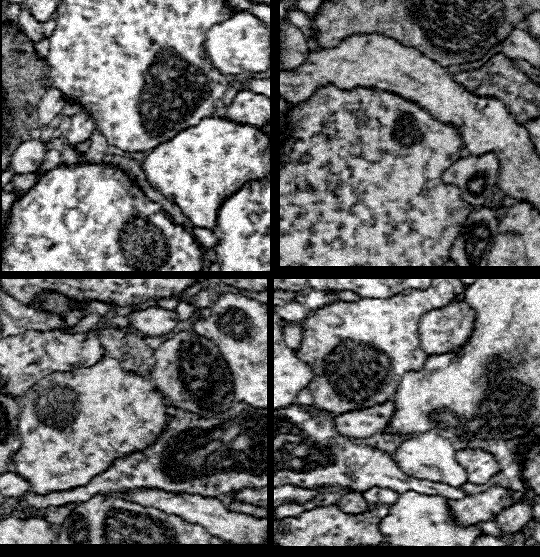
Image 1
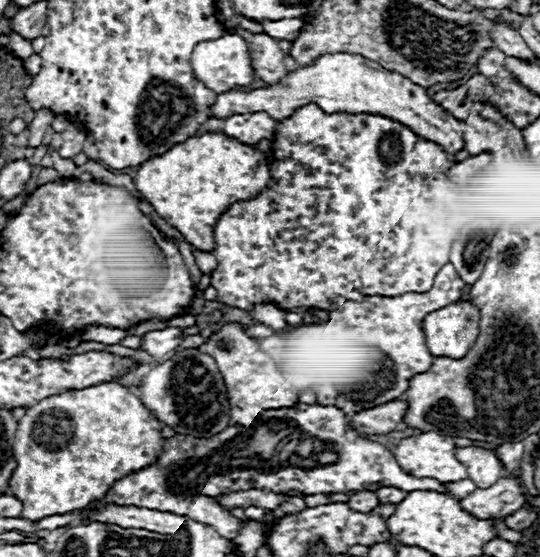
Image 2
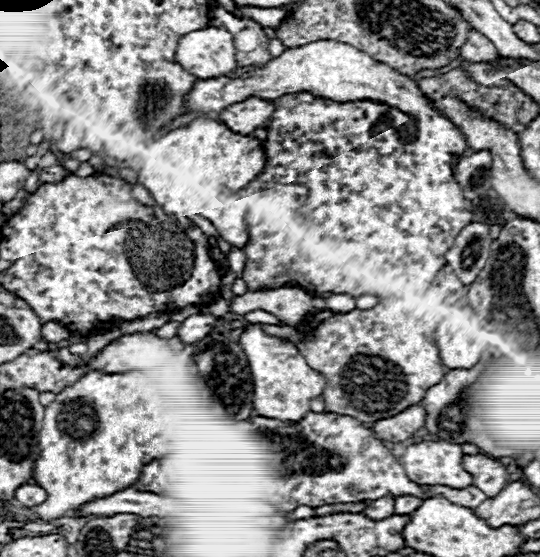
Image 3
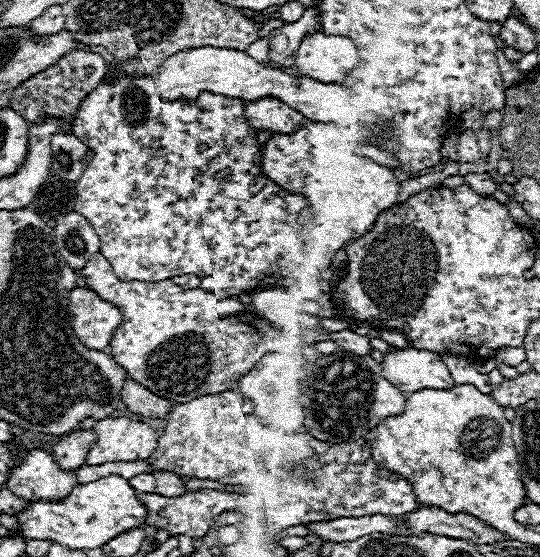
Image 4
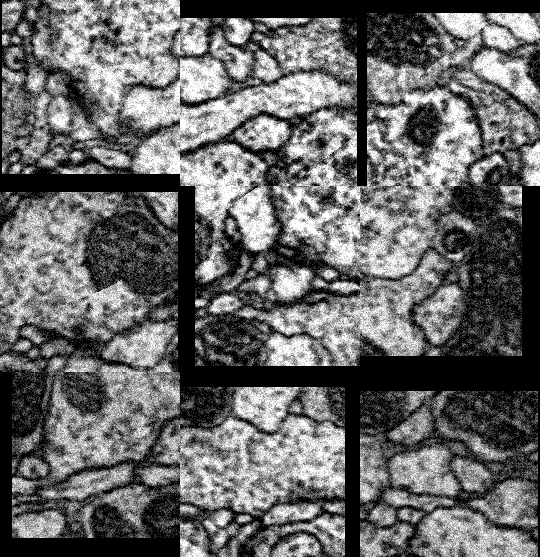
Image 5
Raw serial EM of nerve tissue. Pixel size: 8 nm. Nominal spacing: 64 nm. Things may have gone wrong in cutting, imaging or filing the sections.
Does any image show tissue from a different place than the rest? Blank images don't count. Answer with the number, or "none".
none

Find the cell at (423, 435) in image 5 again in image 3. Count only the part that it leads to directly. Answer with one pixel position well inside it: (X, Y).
(411, 421)

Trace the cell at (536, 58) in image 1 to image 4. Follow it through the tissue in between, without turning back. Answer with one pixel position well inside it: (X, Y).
(51, 21)

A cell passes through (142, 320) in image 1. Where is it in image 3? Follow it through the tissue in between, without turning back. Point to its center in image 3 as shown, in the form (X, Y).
(196, 326)

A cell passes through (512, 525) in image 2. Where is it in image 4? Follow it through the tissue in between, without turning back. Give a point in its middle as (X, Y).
(5, 503)

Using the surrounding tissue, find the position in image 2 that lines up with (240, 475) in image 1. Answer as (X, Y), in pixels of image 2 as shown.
(250, 478)

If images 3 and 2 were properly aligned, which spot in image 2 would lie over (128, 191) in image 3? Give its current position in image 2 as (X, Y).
(127, 193)

